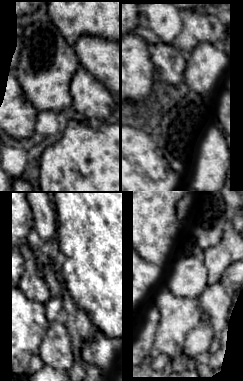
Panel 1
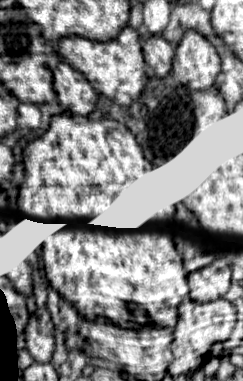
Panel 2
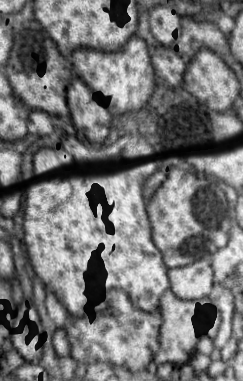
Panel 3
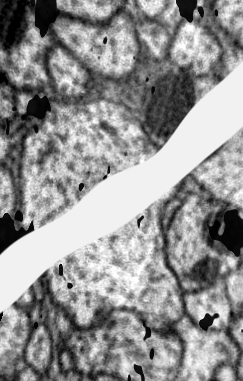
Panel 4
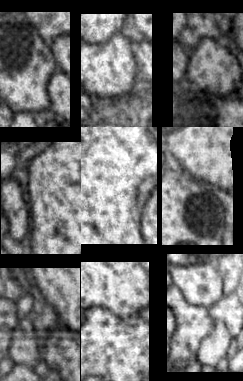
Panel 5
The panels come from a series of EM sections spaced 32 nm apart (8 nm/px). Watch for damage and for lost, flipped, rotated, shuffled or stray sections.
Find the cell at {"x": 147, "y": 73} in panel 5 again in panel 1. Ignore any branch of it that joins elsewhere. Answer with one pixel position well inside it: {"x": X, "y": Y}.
{"x": 169, "y": 62}

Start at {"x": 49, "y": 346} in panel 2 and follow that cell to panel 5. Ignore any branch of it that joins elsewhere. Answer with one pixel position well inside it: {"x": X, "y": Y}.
{"x": 24, "y": 351}

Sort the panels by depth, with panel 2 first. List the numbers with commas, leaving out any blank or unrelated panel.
2, 3, 4, 1, 5

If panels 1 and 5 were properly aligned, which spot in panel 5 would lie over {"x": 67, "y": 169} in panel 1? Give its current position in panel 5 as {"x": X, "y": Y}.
{"x": 58, "y": 175}

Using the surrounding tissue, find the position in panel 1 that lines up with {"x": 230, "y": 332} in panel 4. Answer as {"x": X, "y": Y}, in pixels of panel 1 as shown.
{"x": 203, "y": 298}

